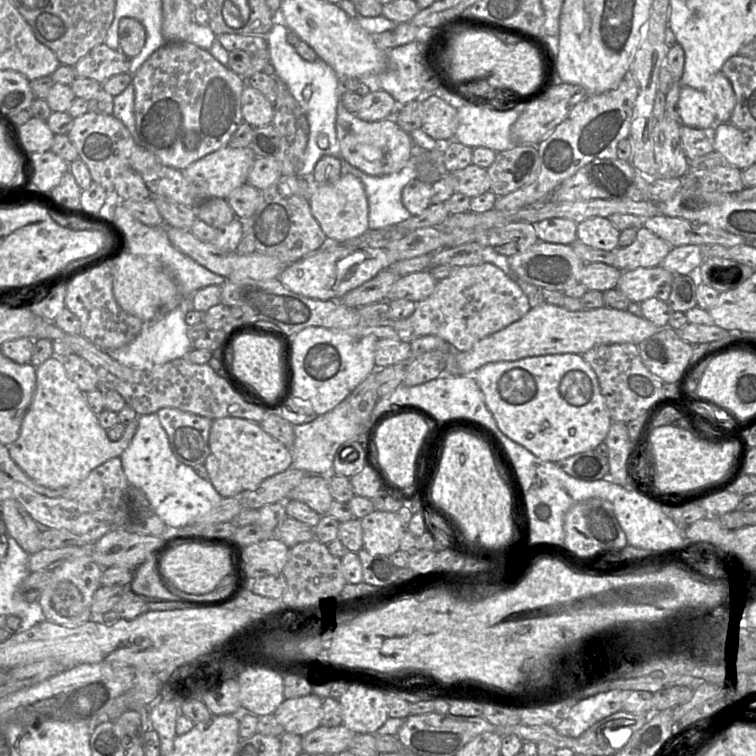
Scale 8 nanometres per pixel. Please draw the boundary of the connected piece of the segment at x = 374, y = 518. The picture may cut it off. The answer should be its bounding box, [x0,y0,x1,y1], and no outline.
[360,510,403,556]

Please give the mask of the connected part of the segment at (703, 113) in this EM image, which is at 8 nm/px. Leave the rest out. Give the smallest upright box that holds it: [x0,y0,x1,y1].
[679,86,718,129]

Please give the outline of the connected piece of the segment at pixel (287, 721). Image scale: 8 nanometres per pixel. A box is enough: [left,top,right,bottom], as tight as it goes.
[273,693,323,736]

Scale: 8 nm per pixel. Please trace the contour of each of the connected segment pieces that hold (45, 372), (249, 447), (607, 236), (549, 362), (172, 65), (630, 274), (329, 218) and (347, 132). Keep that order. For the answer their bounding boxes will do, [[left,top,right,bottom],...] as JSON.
[[8,356,138,489],[204,417,293,498],[577,217,620,251],[473,353,611,462],[132,41,246,170],[616,265,675,304],[309,173,369,243],[336,99,412,176]]

